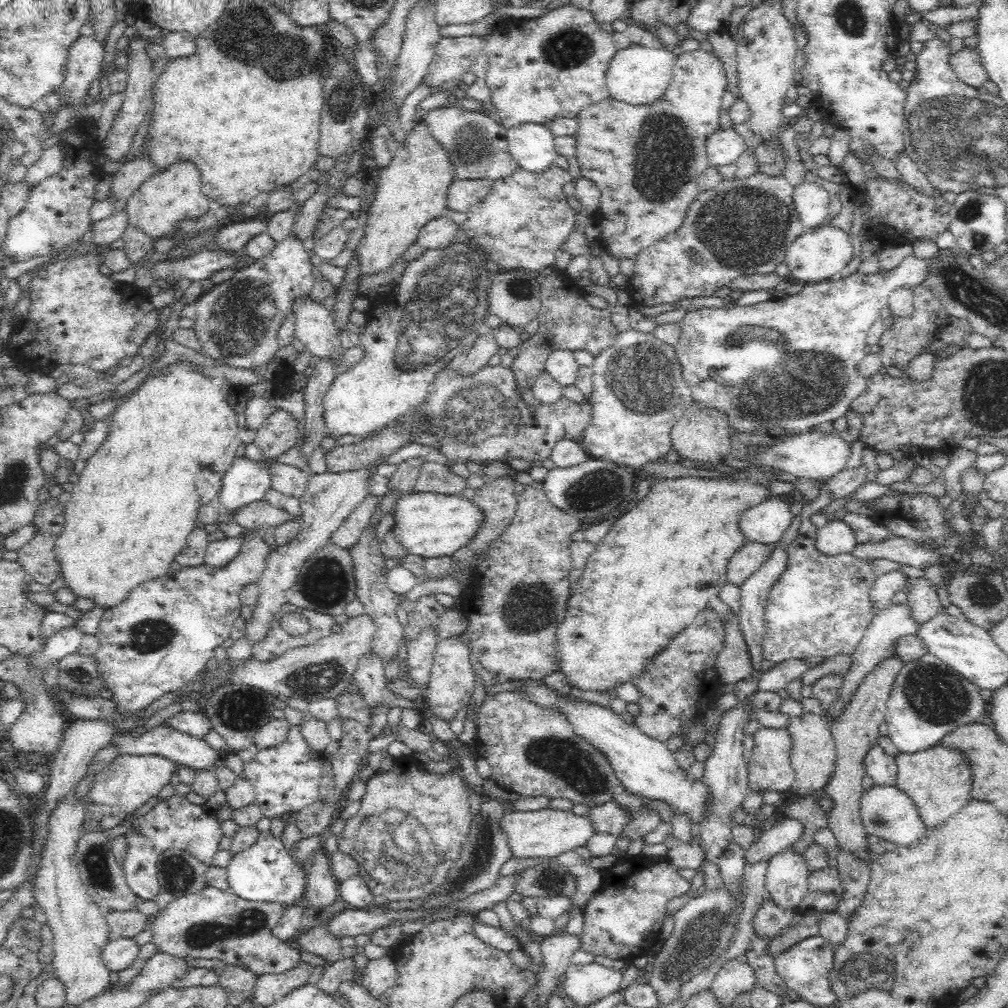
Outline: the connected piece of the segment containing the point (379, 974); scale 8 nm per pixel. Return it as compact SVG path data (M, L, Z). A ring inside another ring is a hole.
M391 953L380 959L370 959L362 973L363 986L375 999L396 986L398 971Z

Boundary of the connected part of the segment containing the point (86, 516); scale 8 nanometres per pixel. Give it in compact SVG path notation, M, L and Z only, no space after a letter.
M178 360L164 366L160 370L160 374L146 378L123 398L127 399L121 400L113 415L107 418L109 427L106 438L104 438L98 450L85 462L85 467L79 474L78 483L72 487L70 492L70 500L64 504L65 525L62 534L55 542L56 548L54 550L67 587L76 596L89 598L98 606L103 606L106 609L120 604L132 588L138 586L138 584L173 572L169 564L174 561L174 558L186 545L188 535L196 529L196 518L200 507L216 499L220 494L223 476L236 458L236 450L241 443L240 439L237 438L240 429L237 426L237 415L228 406L227 400L221 392L220 384L214 378L210 378L198 370L198 365L192 361Z

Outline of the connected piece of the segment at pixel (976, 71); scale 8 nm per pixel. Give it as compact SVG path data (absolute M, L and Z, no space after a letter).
M961 47L948 60L955 76L972 88L983 87L990 80L977 48Z

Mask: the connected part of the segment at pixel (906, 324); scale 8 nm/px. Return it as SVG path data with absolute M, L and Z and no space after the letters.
M920 285L912 290L914 300L914 314L904 320L894 320L894 325L890 330L884 332L879 345L882 351L881 366L895 366L899 369L907 366L921 351L928 350L932 355L936 355L947 344L957 344L960 349L964 348L963 336L973 333L970 324L966 320L947 315L942 304L930 293L926 286Z

